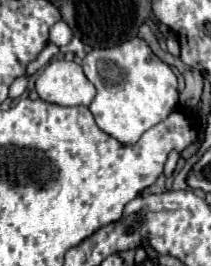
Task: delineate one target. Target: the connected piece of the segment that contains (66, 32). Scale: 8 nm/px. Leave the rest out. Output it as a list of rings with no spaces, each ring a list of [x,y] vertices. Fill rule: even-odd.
[[[58,21],[58,23],[52,25],[52,29],[50,29],[50,41],[54,45],[64,47],[70,39],[72,39],[72,31],[70,31],[70,27],[64,21]]]

